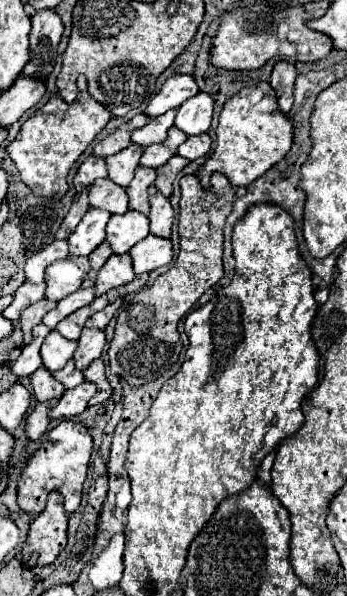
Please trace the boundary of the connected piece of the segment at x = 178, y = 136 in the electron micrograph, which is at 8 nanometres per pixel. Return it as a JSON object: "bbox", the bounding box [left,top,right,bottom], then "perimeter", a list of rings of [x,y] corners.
{"bbox":[141,126,187,168],"perimeter":[[[171,126],[167,138],[161,144],[153,144],[153,146],[145,148],[145,152],[141,156],[141,164],[151,166],[151,168],[159,168],[159,166],[167,164],[169,158],[177,154],[177,148],[185,142],[185,138],[187,138],[185,132],[181,132],[177,126]]]}

